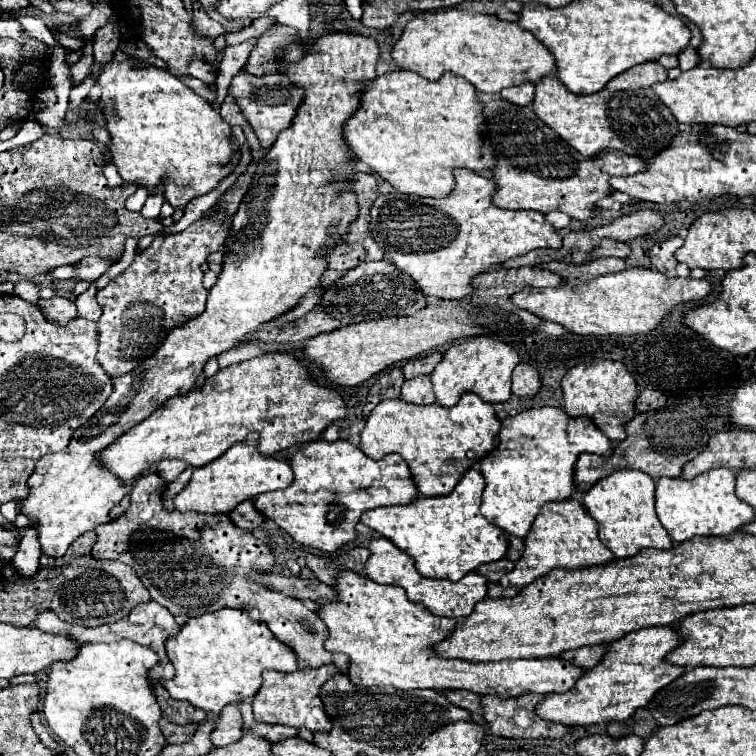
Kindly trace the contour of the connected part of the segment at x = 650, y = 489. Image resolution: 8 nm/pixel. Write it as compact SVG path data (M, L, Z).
M620 469L602 481L596 481L596 485L584 493L584 507L598 521L598 537L614 555L632 557L644 547L672 547L672 539L654 511L654 485L654 479L642 471Z

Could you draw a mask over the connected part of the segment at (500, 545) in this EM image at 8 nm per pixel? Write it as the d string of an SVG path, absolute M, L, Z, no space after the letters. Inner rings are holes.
M468 469L448 497L432 499L418 495L408 505L368 509L360 521L408 553L416 561L420 575L458 581L478 565L498 561L506 555L506 535L480 515L484 485L482 475L476 469Z

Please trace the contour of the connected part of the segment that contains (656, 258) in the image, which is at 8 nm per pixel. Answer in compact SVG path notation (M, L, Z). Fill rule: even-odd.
M674 235L674 237L666 239L666 241L656 243L656 245L650 249L650 253L648 253L652 267L658 269L658 271L664 273L664 275L676 275L674 269L676 269L678 261L676 261L674 253L676 253L676 249L678 249L682 243L684 243L684 239L682 239L680 235Z

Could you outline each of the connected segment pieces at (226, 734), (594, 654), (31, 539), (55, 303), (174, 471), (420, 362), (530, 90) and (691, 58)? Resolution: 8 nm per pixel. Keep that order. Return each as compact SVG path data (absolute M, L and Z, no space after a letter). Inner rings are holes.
M226 705L222 713L216 717L216 725L212 729L212 745L214 747L224 747L242 737L242 715L238 711L238 705Z
M592 645L592 647L580 647L580 649L572 649L572 651L560 653L558 657L566 659L572 665L578 665L582 669L592 669L594 665L600 663L604 651L606 651L606 645Z
M34 529L24 531L24 537L18 545L18 551L14 559L10 561L20 577L32 577L38 571L38 559L40 559L40 543Z
M50 297L50 299L40 299L38 301L42 313L46 315L46 319L50 321L58 321L58 323L66 323L68 319L76 317L76 307L70 299L66 297Z
M174 459L174 461L162 461L160 465L158 465L158 469L156 469L156 473L166 481L166 483L172 483L182 471L186 469L186 465L184 465L184 461L178 461L178 459Z
M430 353L426 357L416 357L416 359L410 359L402 365L402 371L404 371L404 377L406 379L412 379L412 377L418 377L418 375L430 375L434 371L434 367L442 361L442 353Z
M522 83L516 87L506 87L500 91L500 97L516 105L528 105L534 99L534 83Z
M684 47L680 53L678 53L678 61L680 61L680 69L682 71L688 71L688 69L692 69L692 67L696 67L698 65L698 59L696 59L698 55L696 55L696 51L694 51L694 47Z

